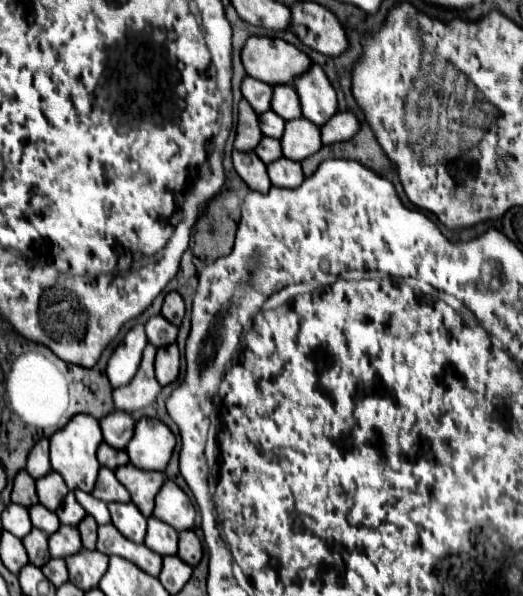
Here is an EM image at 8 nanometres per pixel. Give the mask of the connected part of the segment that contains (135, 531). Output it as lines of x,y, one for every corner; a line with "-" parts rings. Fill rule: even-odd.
111,502
109,504
109,512
113,518
113,526
117,526
117,530
129,538
135,540
137,544
143,542
145,532
147,532
147,518
141,516
141,512
137,512
135,504
117,504

